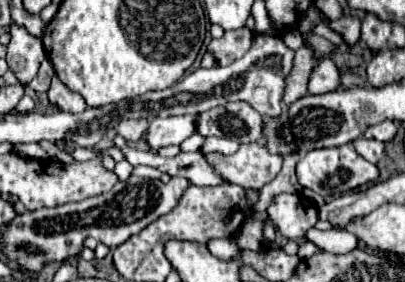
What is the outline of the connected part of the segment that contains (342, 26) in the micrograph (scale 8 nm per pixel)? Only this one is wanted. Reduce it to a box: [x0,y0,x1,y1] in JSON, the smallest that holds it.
[330,16,360,44]

